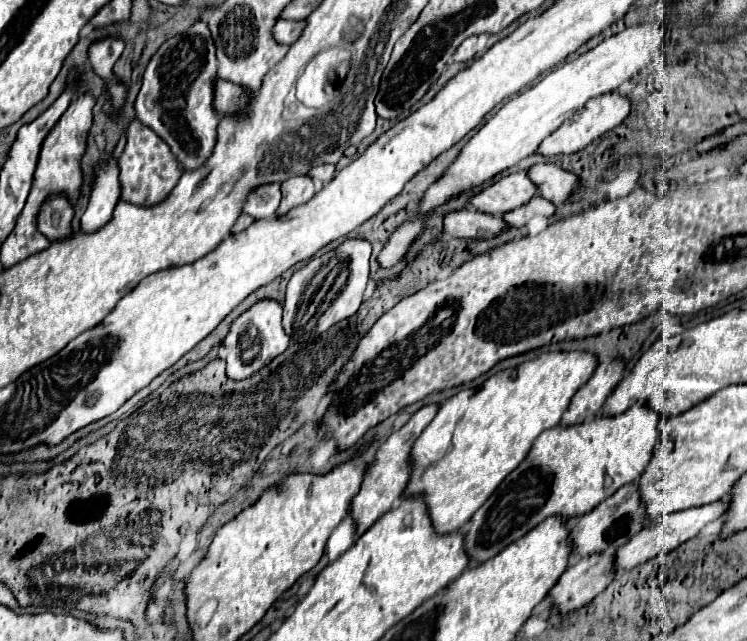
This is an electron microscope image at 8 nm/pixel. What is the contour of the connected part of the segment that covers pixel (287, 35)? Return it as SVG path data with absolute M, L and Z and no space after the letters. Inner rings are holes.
M277 20L277 24L273 26L273 38L279 40L279 44L293 44L301 30L303 30L303 20L301 22L291 22L291 20Z

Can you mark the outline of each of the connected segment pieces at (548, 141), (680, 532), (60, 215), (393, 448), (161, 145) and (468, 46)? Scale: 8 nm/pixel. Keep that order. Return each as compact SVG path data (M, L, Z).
M613 92L613 94L603 94L599 98L593 98L585 104L583 110L575 112L569 120L565 120L549 138L545 138L539 146L539 154L545 154L545 156L555 156L555 154L573 154L573 152L579 152L583 150L587 144L591 144L595 138L599 138L601 134L613 130L617 124L621 124L629 112L633 108L633 102L625 96L625 94L619 94L619 92Z
M717 500L717 504L705 504L705 508L687 508L685 512L675 512L675 514L669 514L669 516L659 518L659 520L655 520L655 522L647 522L647 526L637 534L637 538L633 536L623 548L617 550L617 556L615 556L615 566L617 566L617 570L637 566L637 564L645 562L647 558L653 558L653 556L659 554L659 552L671 552L673 548L677 548L677 546L683 544L685 540L697 536L699 530L705 528L709 522L719 520L719 518L727 512L727 508L729 508L727 500Z
M51 194L39 208L37 228L49 240L59 240L71 234L71 218L73 206L65 194Z
M425 404L421 410L417 410L409 418L409 422L401 430L393 432L385 442L381 442L381 446L379 446L379 450L375 454L375 460L371 462L371 466L369 466L369 470L365 474L361 490L359 490L359 494L355 496L355 500L351 504L351 516L359 524L359 534L363 534L385 512L389 512L395 506L393 502L399 502L399 498L403 496L403 492L407 488L407 482L409 482L409 476L413 474L411 448L413 448L415 440L421 436L421 432L427 428L427 424L433 420L439 406L441 404Z
M133 120L127 130L127 146L119 156L119 170L121 170L121 198L133 204L157 204L161 202L177 184L181 176L181 166L175 160L169 146L147 126L139 120Z
M471 36L471 38L467 38L467 40L457 48L457 54L455 54L455 60L457 60L457 62L465 62L465 60L471 60L471 58L475 56L477 38L479 38L479 36Z

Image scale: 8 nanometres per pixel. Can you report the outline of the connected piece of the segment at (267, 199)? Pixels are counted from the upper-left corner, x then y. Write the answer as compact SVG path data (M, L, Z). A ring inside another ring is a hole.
M265 184L265 186L259 186L257 192L253 192L247 198L247 202L243 206L243 212L253 216L255 220L271 218L271 216L275 216L277 208L279 208L279 202L281 202L279 184Z

